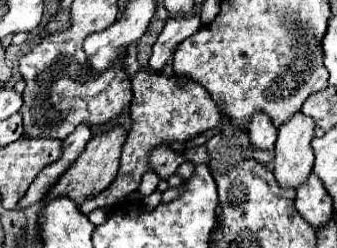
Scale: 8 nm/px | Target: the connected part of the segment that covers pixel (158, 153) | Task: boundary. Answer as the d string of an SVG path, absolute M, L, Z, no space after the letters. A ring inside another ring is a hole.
M160 144L150 152L150 170L164 180L170 178L182 162L186 162L186 156L182 152L172 150L166 144Z

